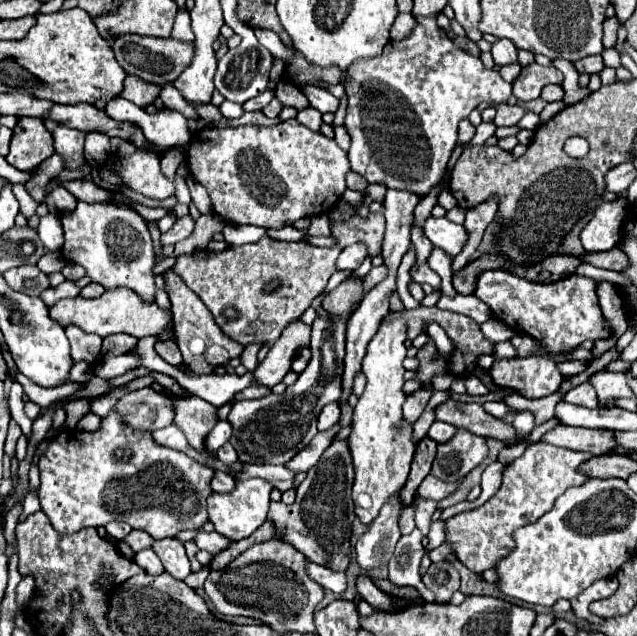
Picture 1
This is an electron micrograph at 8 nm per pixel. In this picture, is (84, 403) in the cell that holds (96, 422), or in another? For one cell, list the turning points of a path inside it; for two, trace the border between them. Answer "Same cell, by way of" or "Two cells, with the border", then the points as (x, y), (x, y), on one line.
Two cells, with the border (77, 430), (78, 422), (91, 411)

